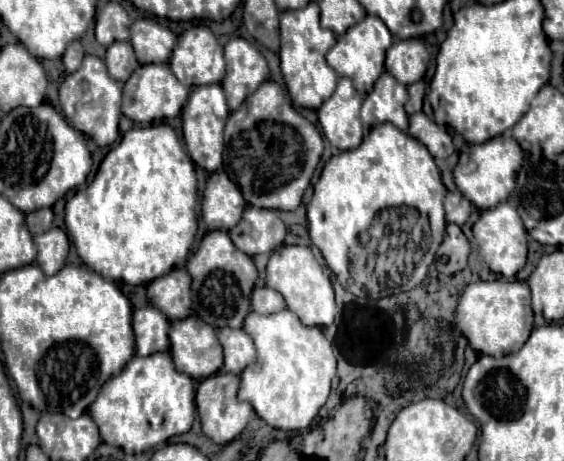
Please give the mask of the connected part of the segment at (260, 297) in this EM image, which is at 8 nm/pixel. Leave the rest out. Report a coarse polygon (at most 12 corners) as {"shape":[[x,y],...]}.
{"shape":[[256,287],[252,293],[252,309],[268,315],[286,309],[278,291]]}

